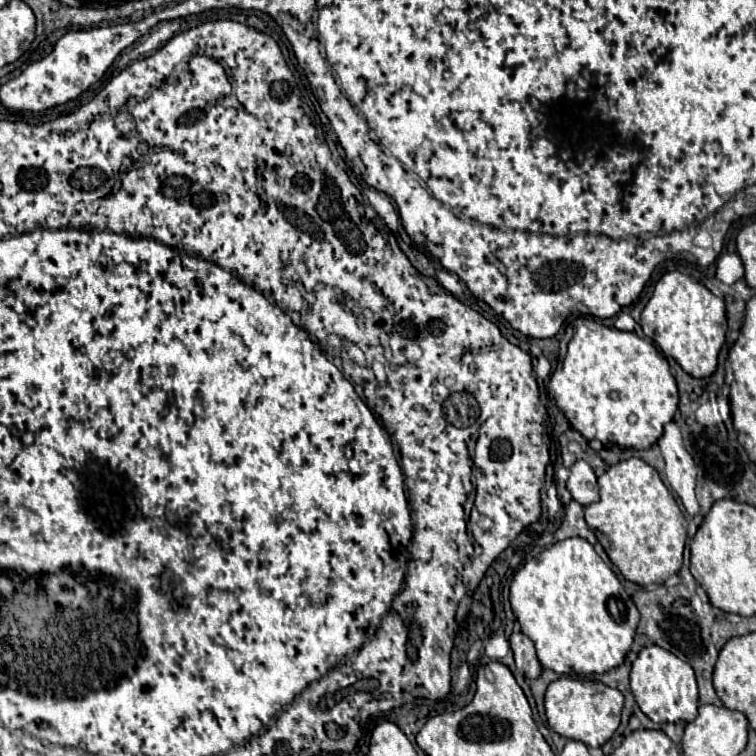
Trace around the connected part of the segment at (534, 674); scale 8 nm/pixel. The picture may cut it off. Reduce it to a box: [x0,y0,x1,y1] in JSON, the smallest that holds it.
[510,633,542,679]

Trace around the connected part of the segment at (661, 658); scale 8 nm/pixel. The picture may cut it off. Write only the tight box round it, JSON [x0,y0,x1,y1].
[630,645,698,723]

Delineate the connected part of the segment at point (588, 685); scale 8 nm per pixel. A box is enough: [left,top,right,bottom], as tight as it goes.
[546,677,624,747]

